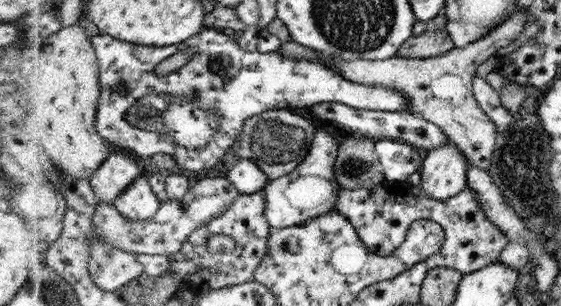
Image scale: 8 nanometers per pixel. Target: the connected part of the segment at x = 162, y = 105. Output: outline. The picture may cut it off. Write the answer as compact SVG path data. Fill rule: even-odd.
M205 27L189 42L167 47L131 43L103 32L93 36L93 41L99 53L102 70L103 93L98 111L99 132L113 149L127 150L145 164L153 155L166 153L177 160L177 171L186 169L195 173L219 167L227 153L233 152L235 144L239 142L247 120L271 110L307 108L323 102L339 102L355 109L376 112L405 111L414 114L409 108L407 97L391 86L369 86L347 80L343 74L327 68L327 65L319 61L289 59L278 52L247 51L221 29ZM190 46L195 49L195 55L187 65L168 75L157 74L157 67L163 61Z

